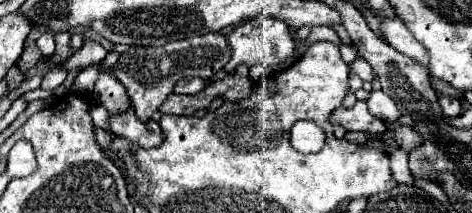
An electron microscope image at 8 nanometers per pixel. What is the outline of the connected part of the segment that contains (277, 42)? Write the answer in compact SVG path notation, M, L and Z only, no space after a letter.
M257 16L253 20L249 20L247 24L235 28L229 34L229 46L233 48L233 56L231 56L229 64L225 64L227 74L233 74L239 64L245 64L245 66L263 64L263 66L273 68L279 62L283 62L285 58L289 58L293 54L293 48L295 48L287 24L277 20L277 18L271 18L271 16Z

